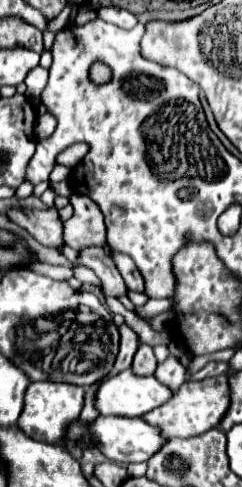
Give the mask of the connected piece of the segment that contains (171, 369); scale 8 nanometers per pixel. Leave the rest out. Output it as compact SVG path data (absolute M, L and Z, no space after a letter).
M168 356L164 362L158 364L154 376L160 376L160 380L164 380L164 384L168 384L172 390L178 390L180 384L186 380L186 368L180 364L178 358Z

